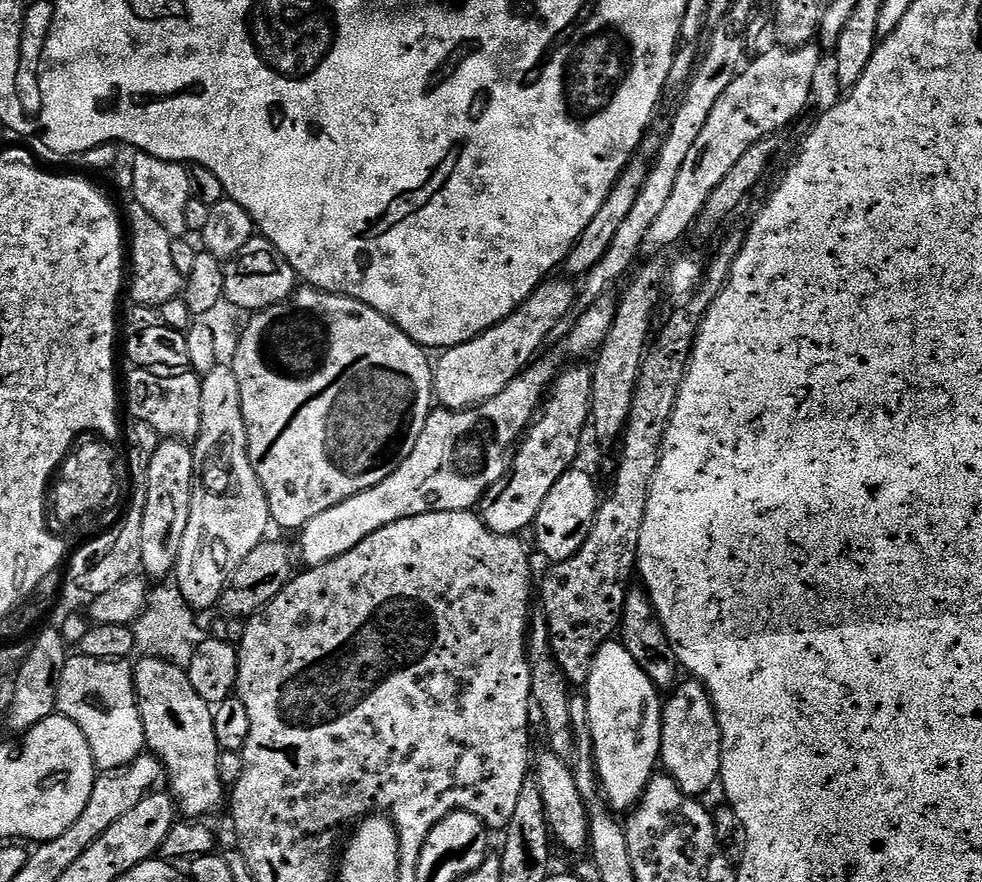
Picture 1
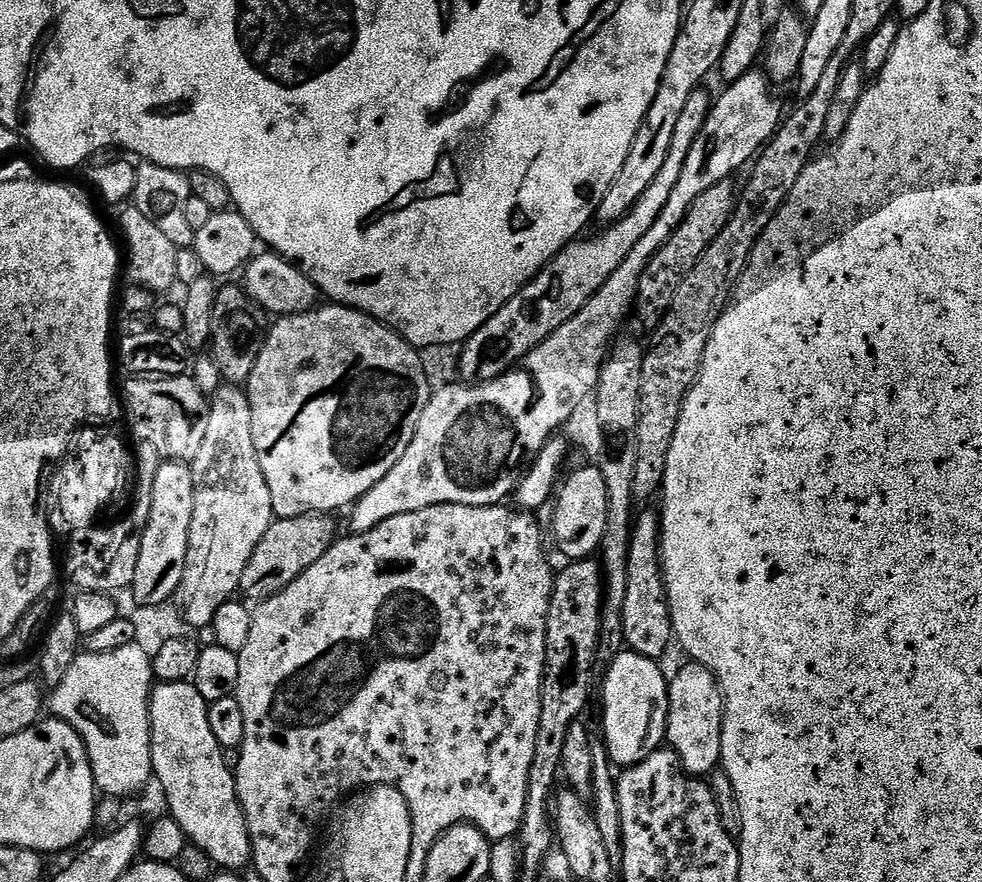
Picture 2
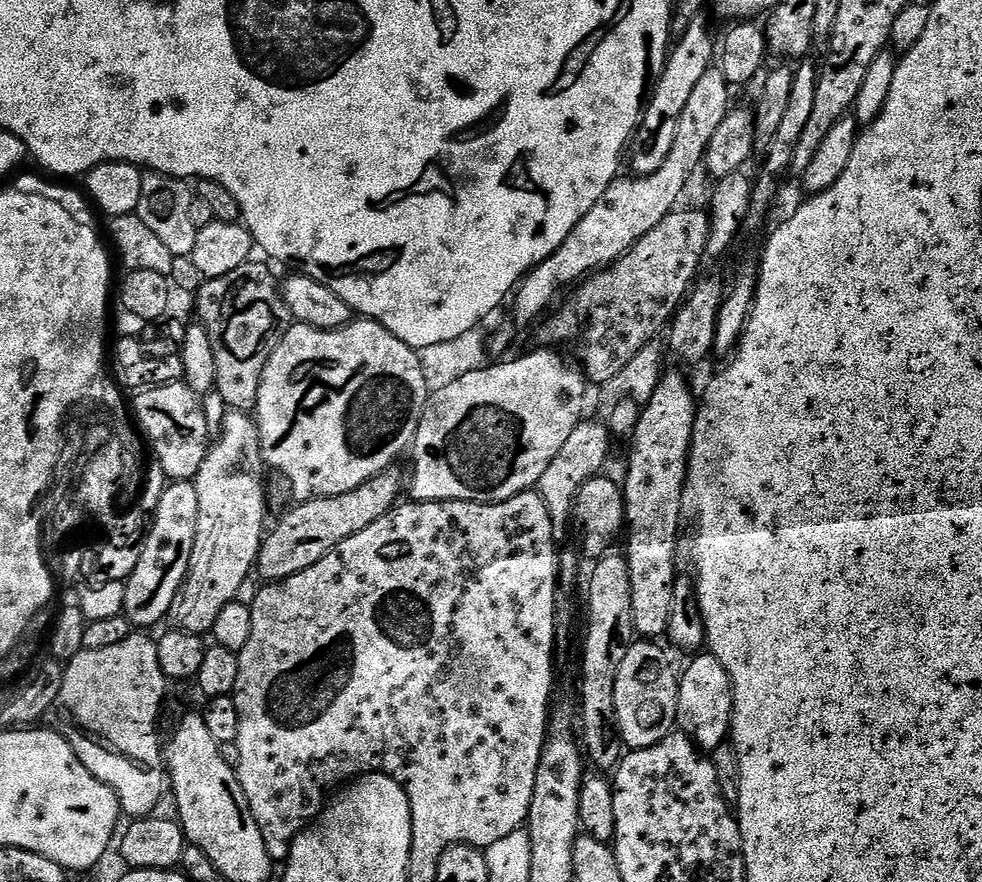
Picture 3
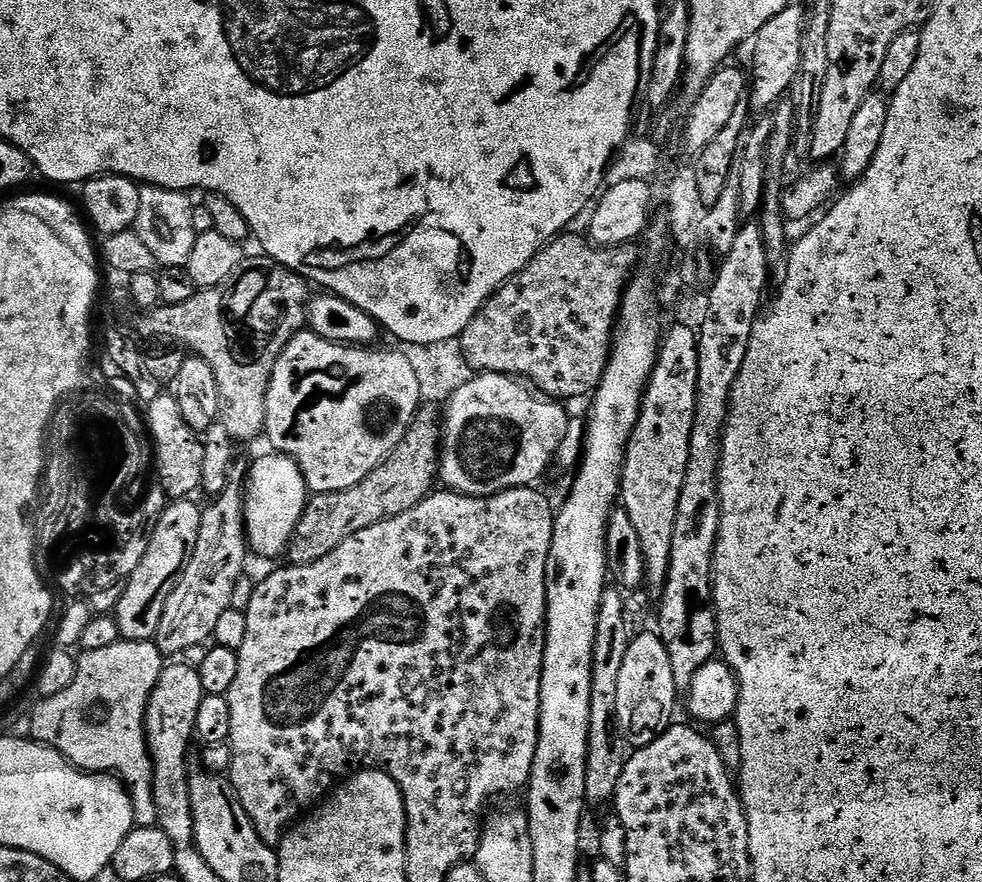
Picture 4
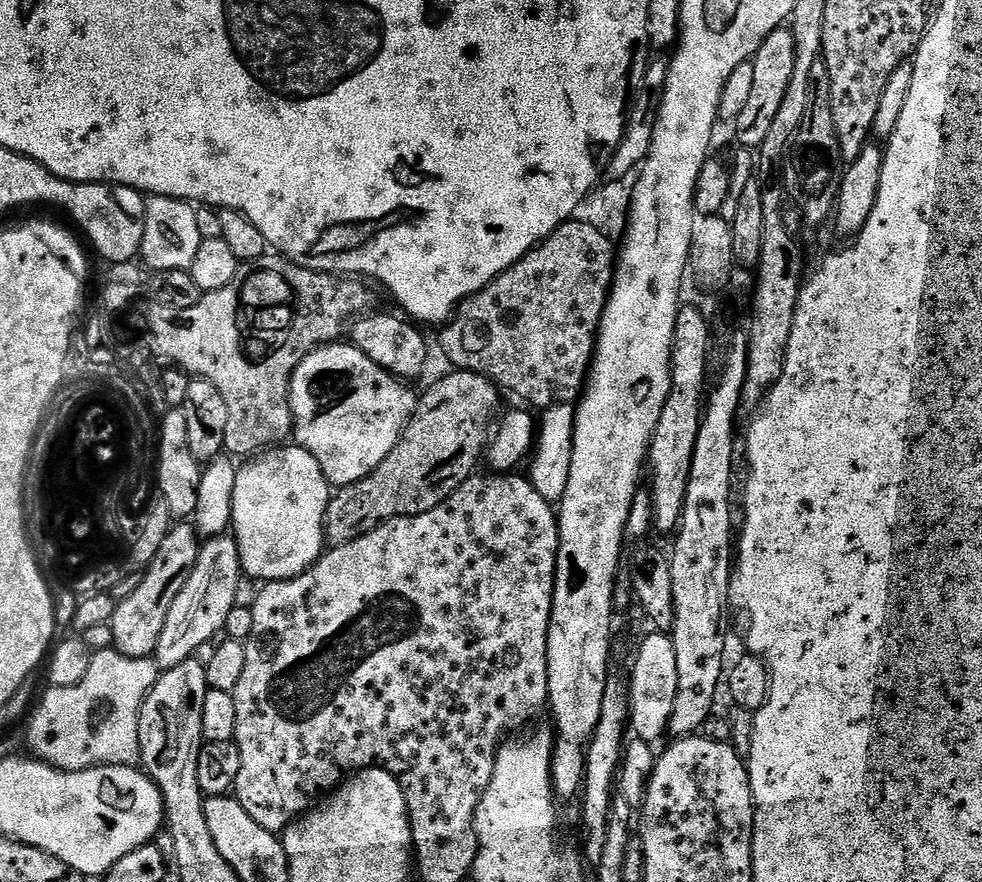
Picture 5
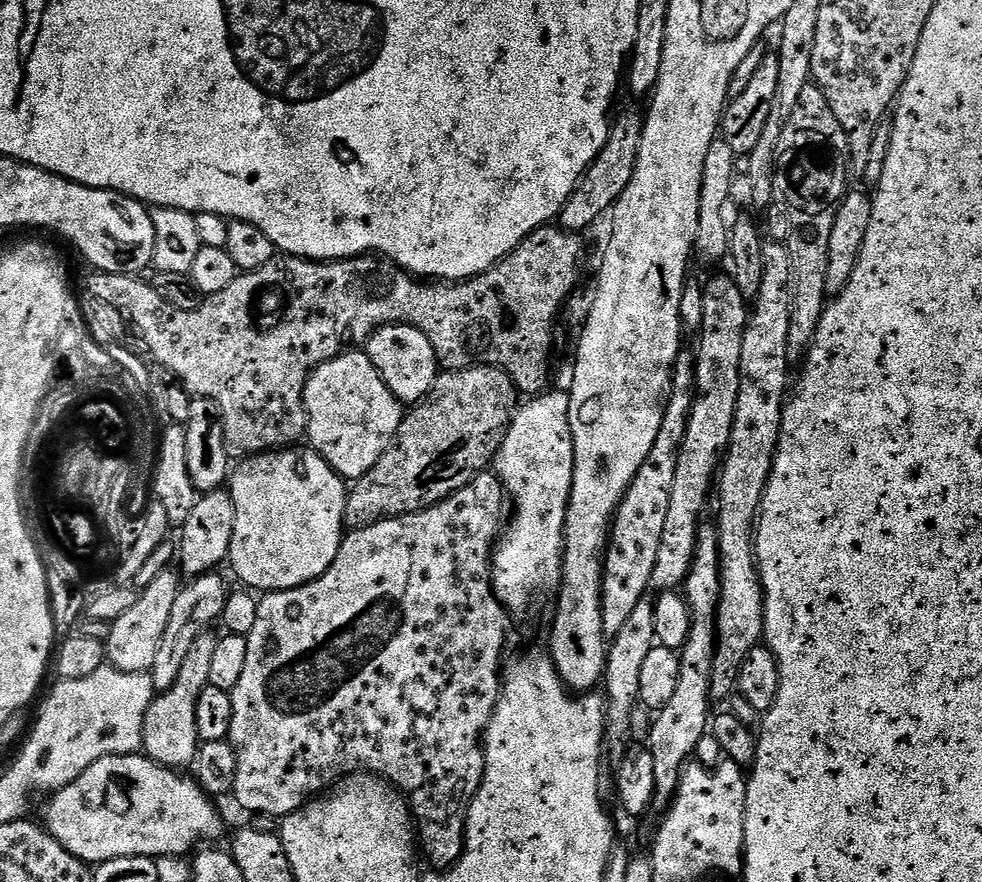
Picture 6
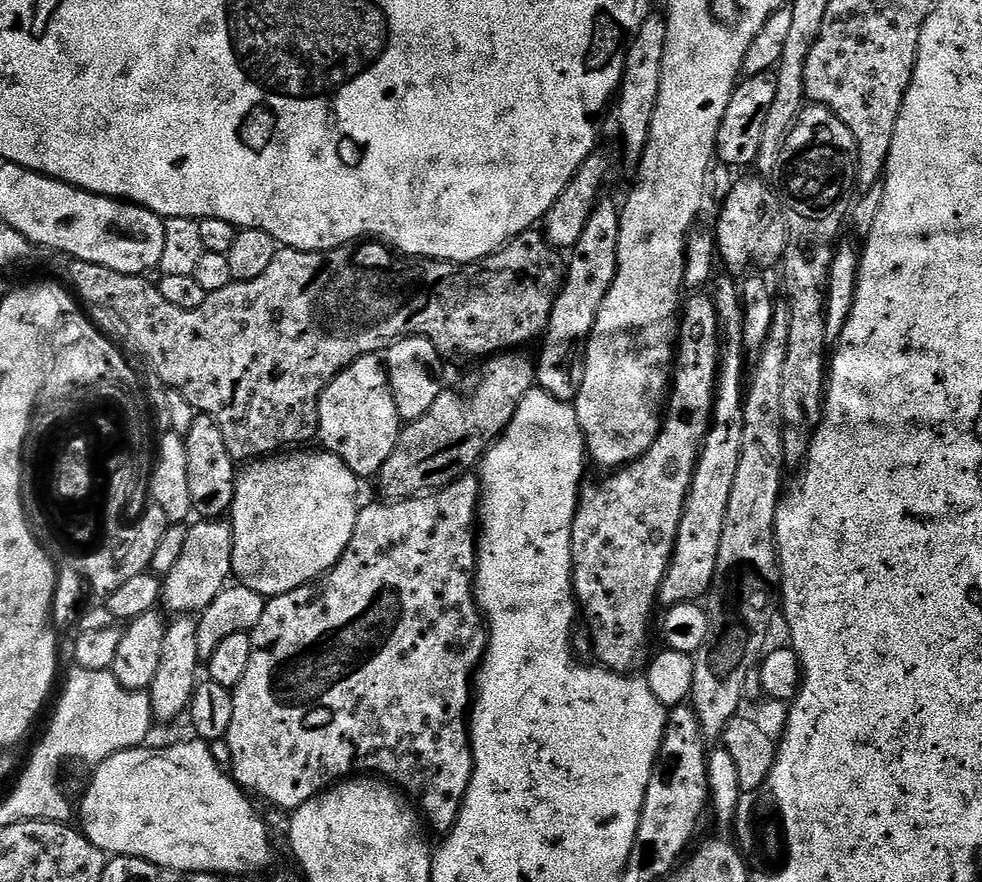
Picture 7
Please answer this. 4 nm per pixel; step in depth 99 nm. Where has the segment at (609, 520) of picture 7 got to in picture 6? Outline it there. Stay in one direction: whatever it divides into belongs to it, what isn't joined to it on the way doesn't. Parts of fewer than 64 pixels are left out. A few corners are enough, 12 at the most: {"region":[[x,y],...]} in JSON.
{"region":[[676,359],[662,430],[612,518],[600,591],[604,634],[652,583],[694,399]]}

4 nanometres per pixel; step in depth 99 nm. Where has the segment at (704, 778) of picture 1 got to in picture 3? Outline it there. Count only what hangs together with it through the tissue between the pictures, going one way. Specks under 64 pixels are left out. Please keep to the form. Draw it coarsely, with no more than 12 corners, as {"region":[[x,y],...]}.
{"region":[[718,658],[679,673],[676,722],[711,754],[732,730],[732,683]]}

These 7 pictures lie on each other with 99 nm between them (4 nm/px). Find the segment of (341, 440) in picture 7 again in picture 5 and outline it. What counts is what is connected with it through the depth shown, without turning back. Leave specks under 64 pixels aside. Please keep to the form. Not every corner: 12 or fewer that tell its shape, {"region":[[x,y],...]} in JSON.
{"region":[[350,342],[294,370],[292,436],[342,489],[394,450],[417,393]]}

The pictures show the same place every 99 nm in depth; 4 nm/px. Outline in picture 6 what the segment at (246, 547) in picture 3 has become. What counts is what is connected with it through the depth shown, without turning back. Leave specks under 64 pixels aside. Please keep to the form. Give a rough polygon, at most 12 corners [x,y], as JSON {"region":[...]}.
{"region":[[220,574],[185,583],[150,673],[162,693],[194,638],[224,614]]}

